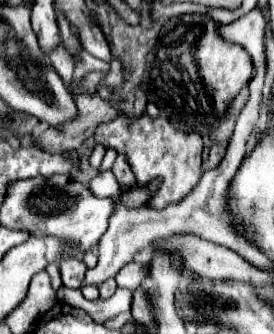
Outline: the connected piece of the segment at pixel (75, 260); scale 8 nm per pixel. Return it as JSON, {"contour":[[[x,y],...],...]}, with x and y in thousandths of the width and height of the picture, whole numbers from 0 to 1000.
{"contour":[[[248,766],[219,778],[219,820],[226,820],[226,850],[248,862],[292,862],[307,844],[307,814],[314,790],[299,766]]]}

